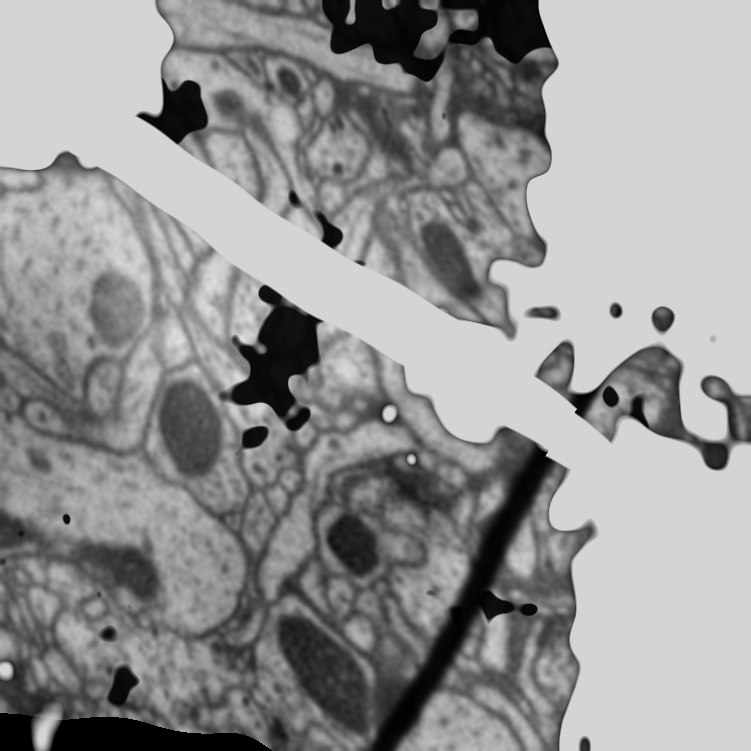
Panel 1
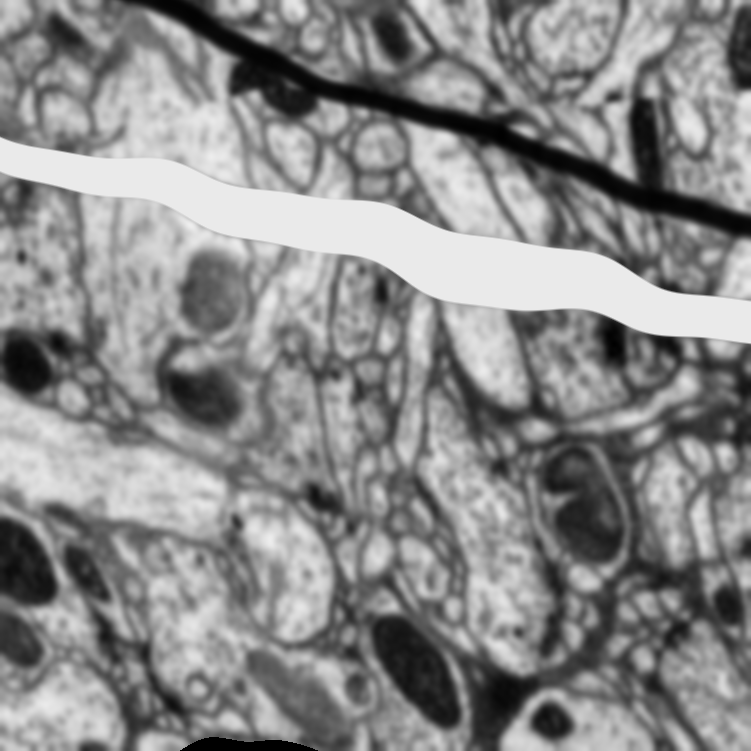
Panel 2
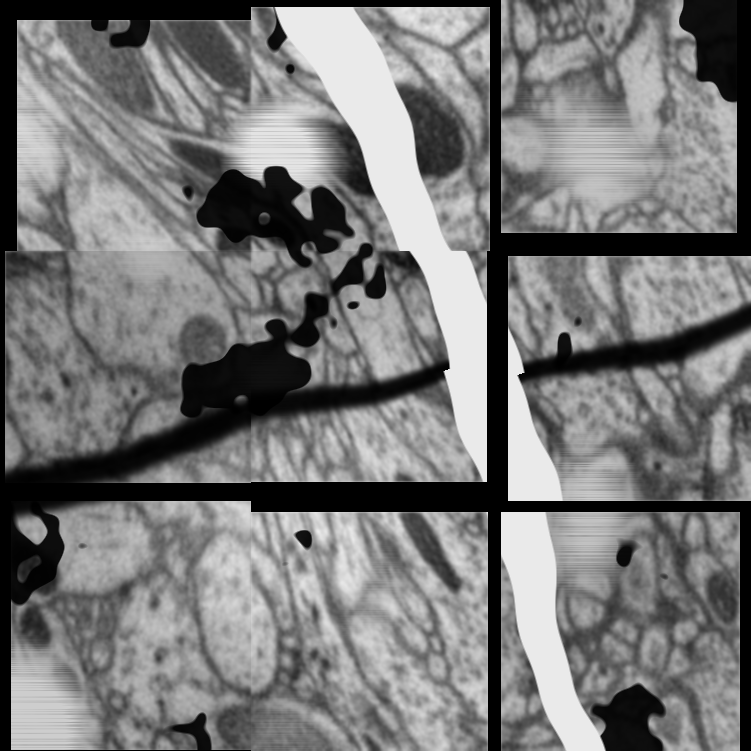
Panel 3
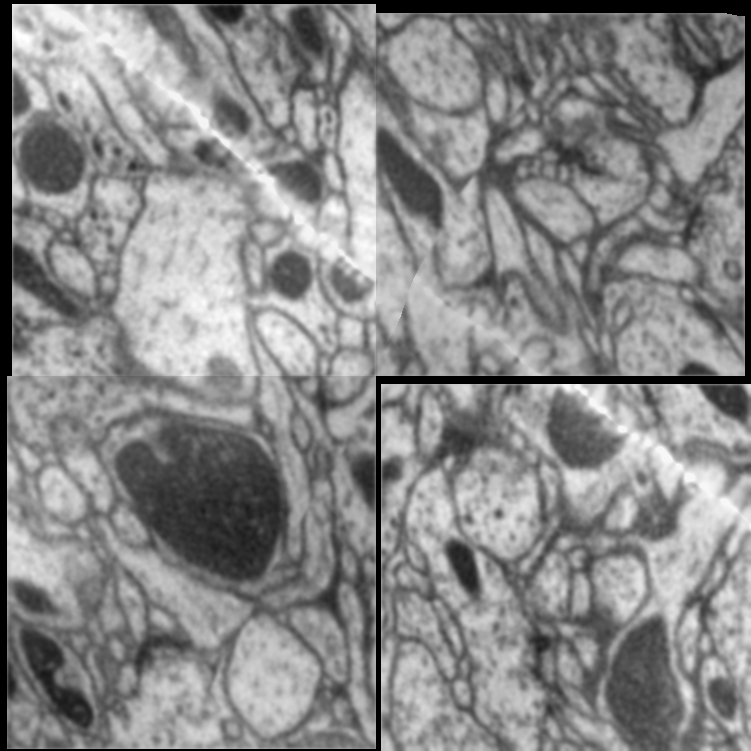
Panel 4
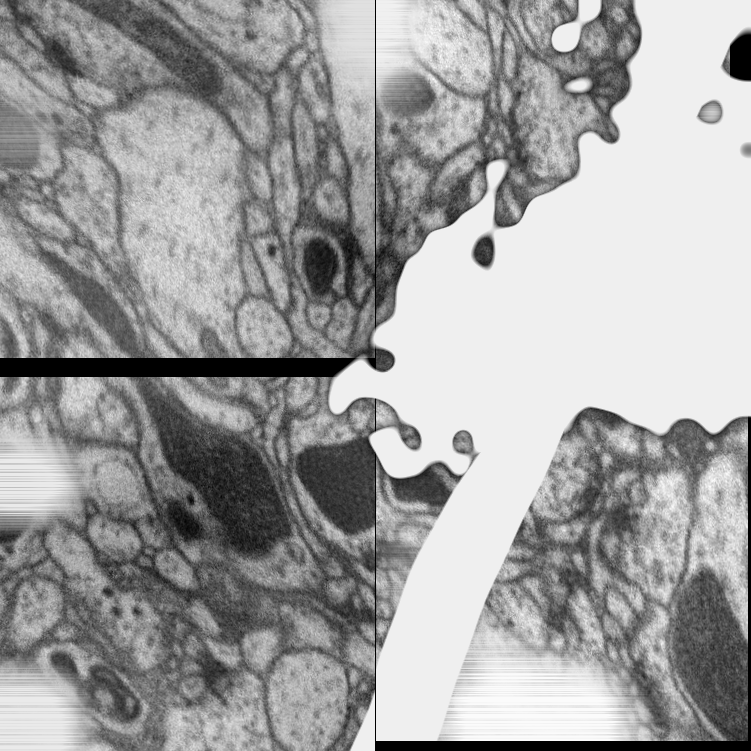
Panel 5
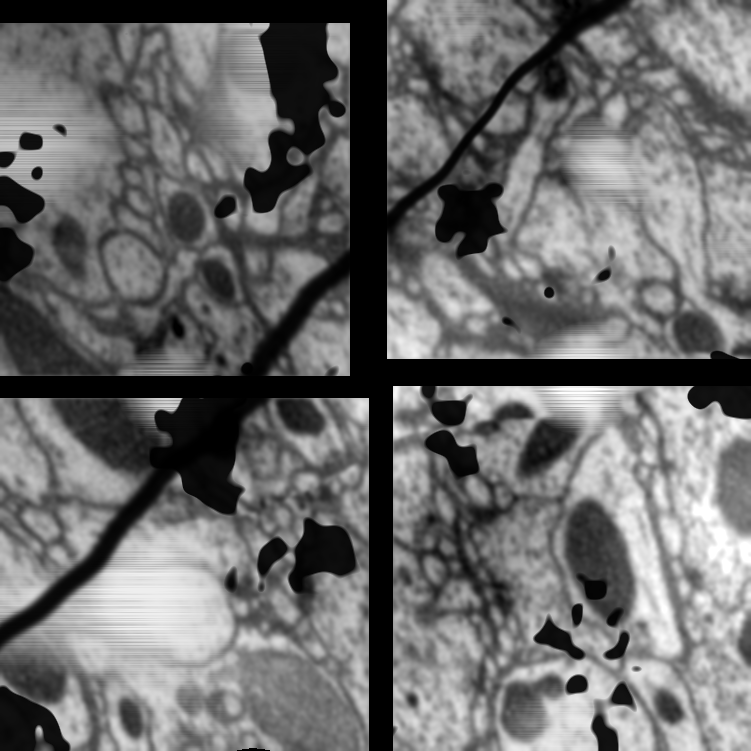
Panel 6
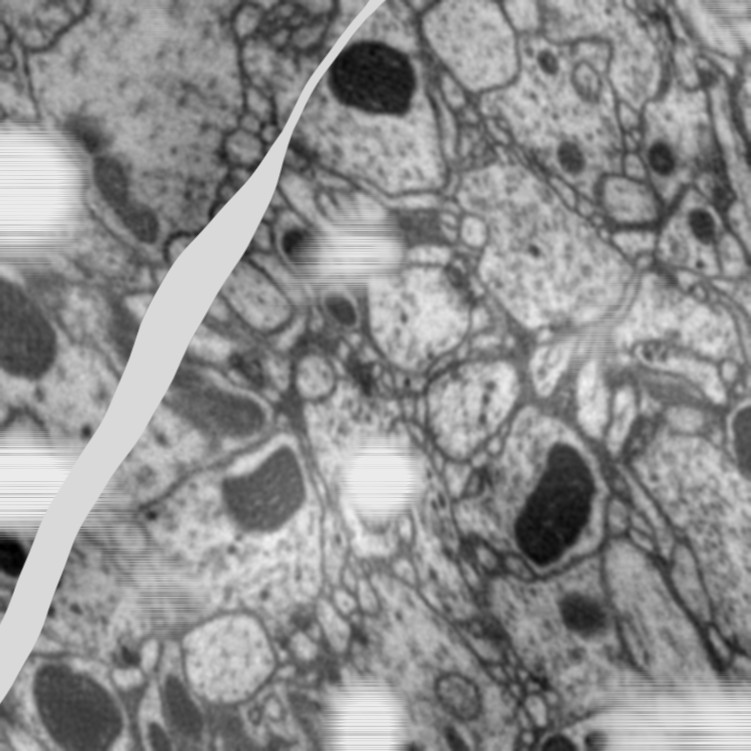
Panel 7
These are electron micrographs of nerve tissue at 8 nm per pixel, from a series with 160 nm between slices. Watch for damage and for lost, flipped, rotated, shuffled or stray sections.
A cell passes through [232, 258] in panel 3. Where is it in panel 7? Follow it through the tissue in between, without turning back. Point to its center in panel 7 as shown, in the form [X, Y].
[259, 303]

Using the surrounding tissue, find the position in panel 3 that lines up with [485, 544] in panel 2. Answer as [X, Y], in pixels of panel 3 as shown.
[458, 612]

